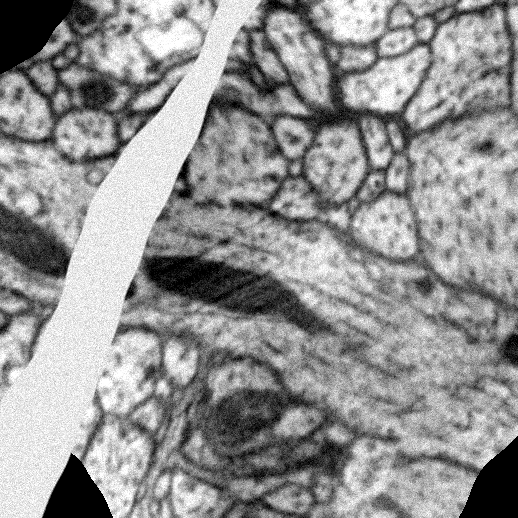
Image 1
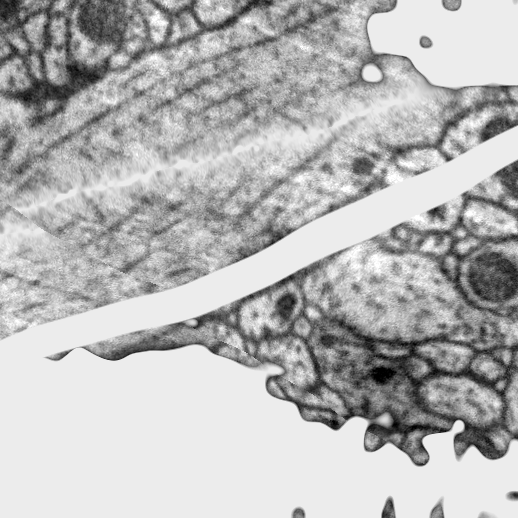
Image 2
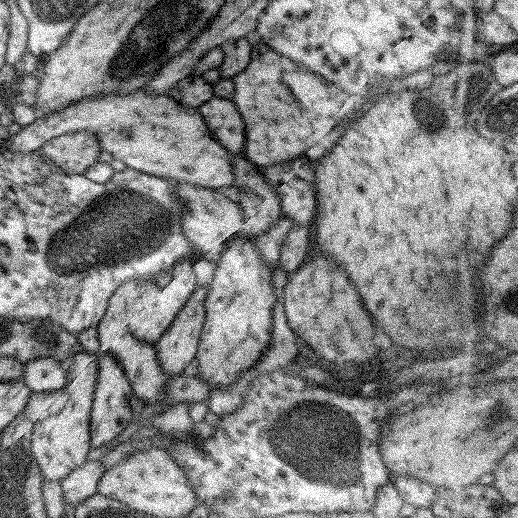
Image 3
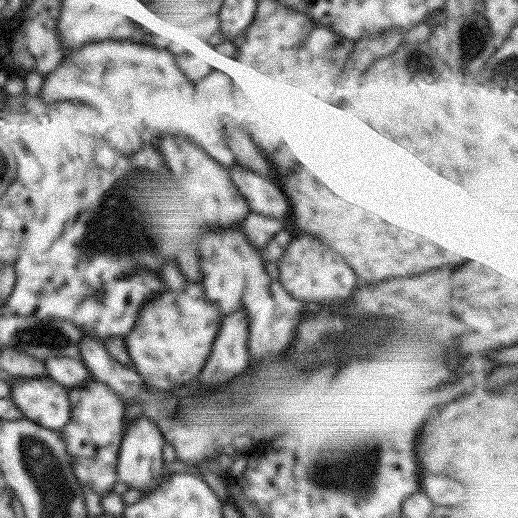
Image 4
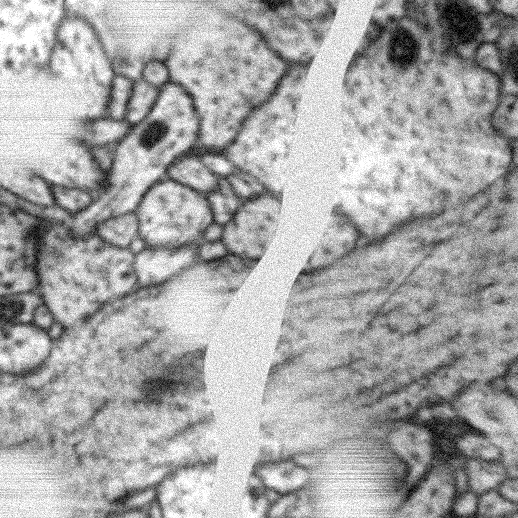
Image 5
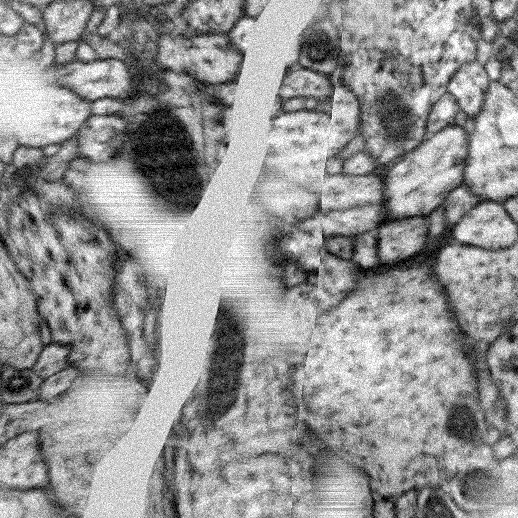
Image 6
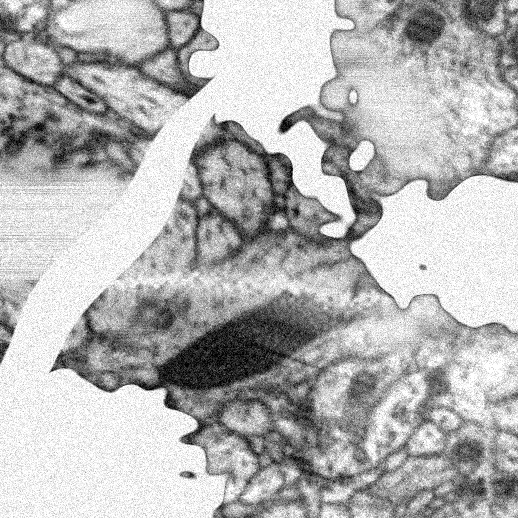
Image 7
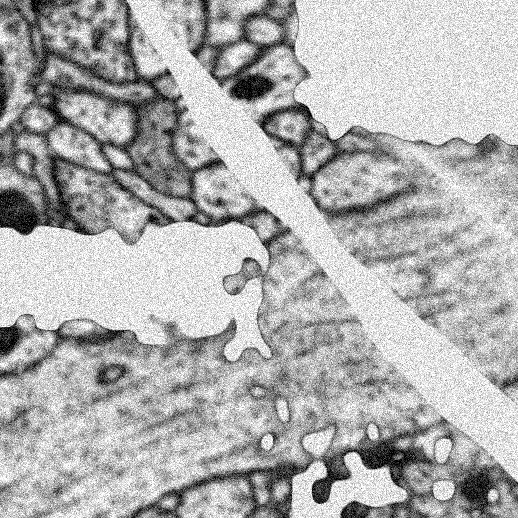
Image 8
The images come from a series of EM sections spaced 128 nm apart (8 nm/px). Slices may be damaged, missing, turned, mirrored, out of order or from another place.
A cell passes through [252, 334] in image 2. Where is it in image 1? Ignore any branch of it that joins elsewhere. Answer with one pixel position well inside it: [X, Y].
[294, 200]

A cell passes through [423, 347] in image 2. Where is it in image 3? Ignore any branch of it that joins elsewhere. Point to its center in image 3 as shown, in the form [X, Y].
[75, 152]

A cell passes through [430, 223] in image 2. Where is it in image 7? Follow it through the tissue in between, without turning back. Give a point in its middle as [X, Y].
[115, 307]

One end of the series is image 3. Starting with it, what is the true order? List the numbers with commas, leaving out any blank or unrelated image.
3, 4, 6, 7, 1, 5, 8, 2

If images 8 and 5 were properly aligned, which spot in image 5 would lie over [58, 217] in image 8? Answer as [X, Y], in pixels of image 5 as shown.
[0, 251]

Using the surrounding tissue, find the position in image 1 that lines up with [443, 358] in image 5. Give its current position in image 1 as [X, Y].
[390, 412]

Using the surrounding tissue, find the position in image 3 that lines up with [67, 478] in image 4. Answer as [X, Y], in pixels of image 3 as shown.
[28, 450]

